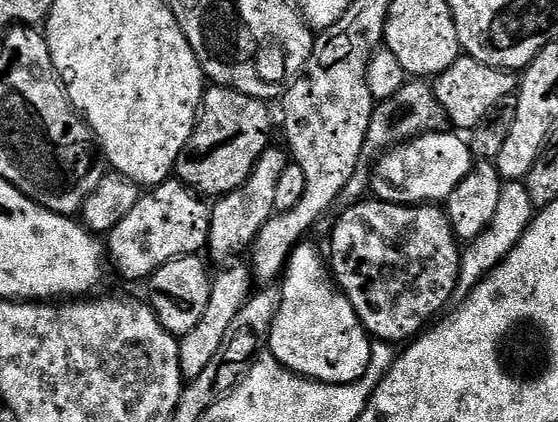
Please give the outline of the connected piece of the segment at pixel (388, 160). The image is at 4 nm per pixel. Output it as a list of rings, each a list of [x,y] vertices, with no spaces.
[[[447,130],[429,131],[426,135],[419,135],[417,139],[409,139],[407,143],[400,144],[399,147],[392,148],[383,156],[380,163],[380,171],[384,174],[384,179],[392,187],[398,190],[390,195],[391,202],[403,203],[405,205],[436,205],[441,201],[447,200],[448,195],[452,194],[455,187],[470,173],[474,156],[472,148],[467,142],[459,139],[461,136],[447,135]]]

